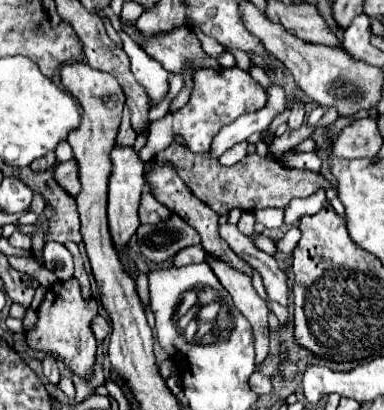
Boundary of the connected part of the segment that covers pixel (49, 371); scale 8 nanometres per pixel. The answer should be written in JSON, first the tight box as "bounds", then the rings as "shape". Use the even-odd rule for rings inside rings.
{"bounds":[41,356,59,384],"shape":[[[45,356],[41,360],[43,364],[43,374],[45,378],[51,382],[51,384],[57,384],[59,382],[59,368],[57,368],[57,360],[53,356]]]}

